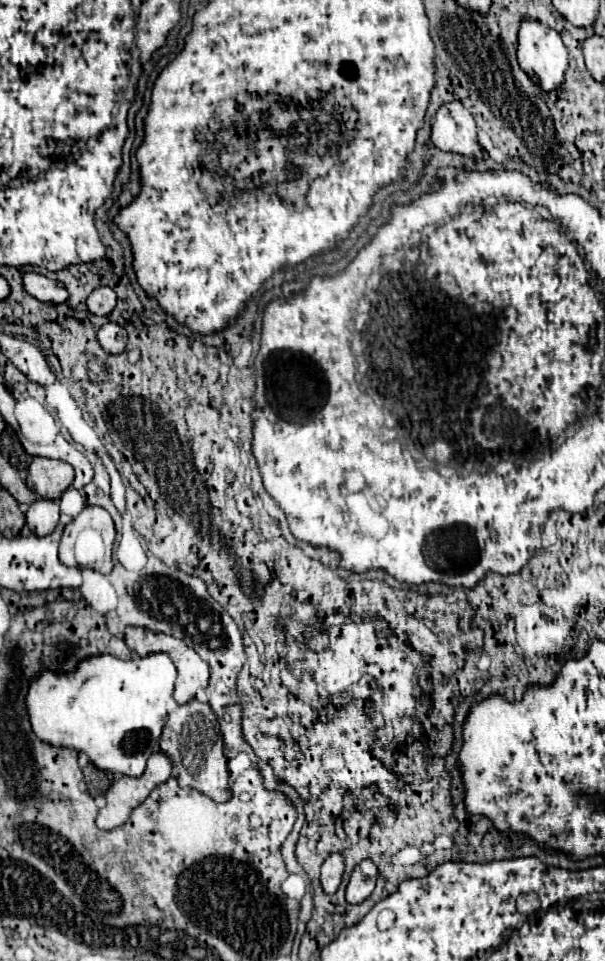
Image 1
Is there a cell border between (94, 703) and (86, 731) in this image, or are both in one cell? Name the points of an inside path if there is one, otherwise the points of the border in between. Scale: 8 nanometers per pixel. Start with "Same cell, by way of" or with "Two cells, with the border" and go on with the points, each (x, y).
Same cell, by way of (90, 717)

